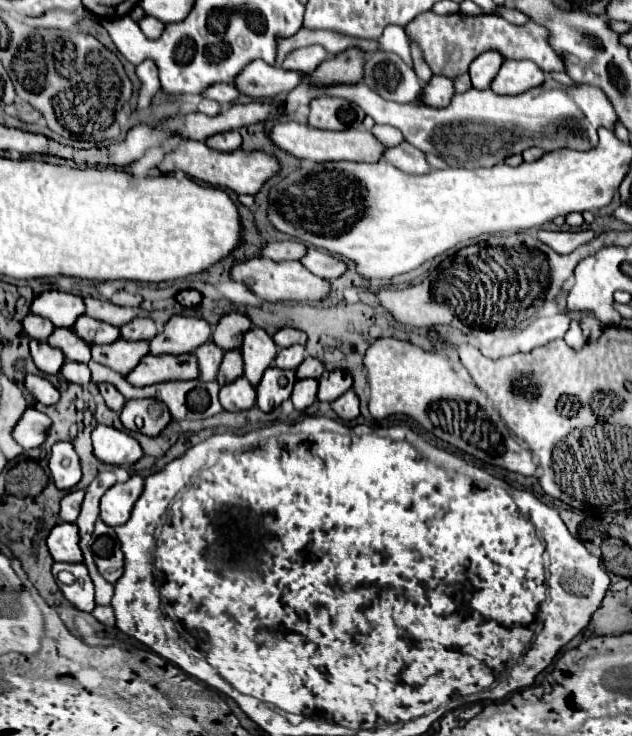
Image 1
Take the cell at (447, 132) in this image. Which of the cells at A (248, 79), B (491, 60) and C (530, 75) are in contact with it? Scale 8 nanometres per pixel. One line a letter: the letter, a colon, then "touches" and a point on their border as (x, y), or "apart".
A: touches (295, 87)
B: touches (480, 89)
C: touches (518, 93)

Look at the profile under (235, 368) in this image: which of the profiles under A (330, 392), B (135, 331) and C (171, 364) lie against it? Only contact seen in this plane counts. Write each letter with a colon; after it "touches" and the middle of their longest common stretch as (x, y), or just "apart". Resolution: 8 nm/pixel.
A: apart
B: apart
C: apart

